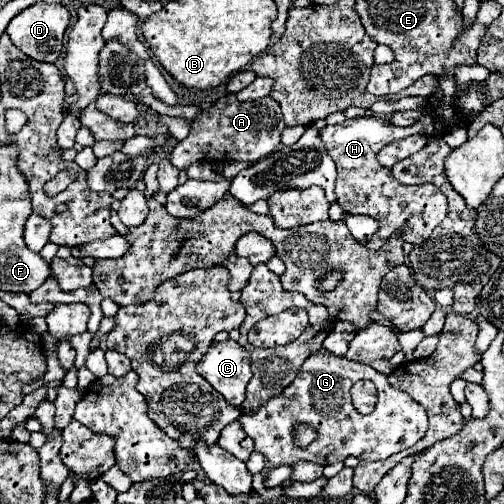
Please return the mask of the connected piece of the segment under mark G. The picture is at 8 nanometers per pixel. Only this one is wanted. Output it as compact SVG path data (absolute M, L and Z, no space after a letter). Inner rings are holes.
M325 348L303 362L297 378L281 394L269 398L257 410L243 412L239 422L245 434L253 438L255 450L263 452L269 468L297 464L301 460L327 466L345 460L347 456L357 456L359 460L383 460L413 446L427 432L427 414L423 412L423 406L405 392L393 388L385 374L365 362L335 356ZM357 380L371 380L377 388L379 402L369 416L359 414L351 404L349 390ZM299 424L313 426L317 432L317 438L307 448L295 444L295 428Z

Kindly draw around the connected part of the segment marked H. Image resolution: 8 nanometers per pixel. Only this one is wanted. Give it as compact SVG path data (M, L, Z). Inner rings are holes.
M428 102L431 108L424 110L425 118L409 128L397 128L387 120L379 120L373 116L349 118L339 126L325 126L319 130L319 138L323 140L327 154L337 164L337 204L347 214L369 214L379 222L379 230L365 242L369 250L379 250L395 232L401 232L399 238L411 244L423 244L431 232L443 222L447 212L447 198L433 184L425 186L403 186L393 176L391 170L383 168L375 156L377 152L391 144L393 140L407 138L411 134L433 136L435 132L447 132L451 126L441 118L441 102ZM405 226L405 230L403 230Z

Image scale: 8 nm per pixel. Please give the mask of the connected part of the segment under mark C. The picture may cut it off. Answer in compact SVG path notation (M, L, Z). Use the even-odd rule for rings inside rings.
M213 342L209 352L199 360L197 372L225 396L233 406L245 400L245 388L251 380L251 358L237 342Z

